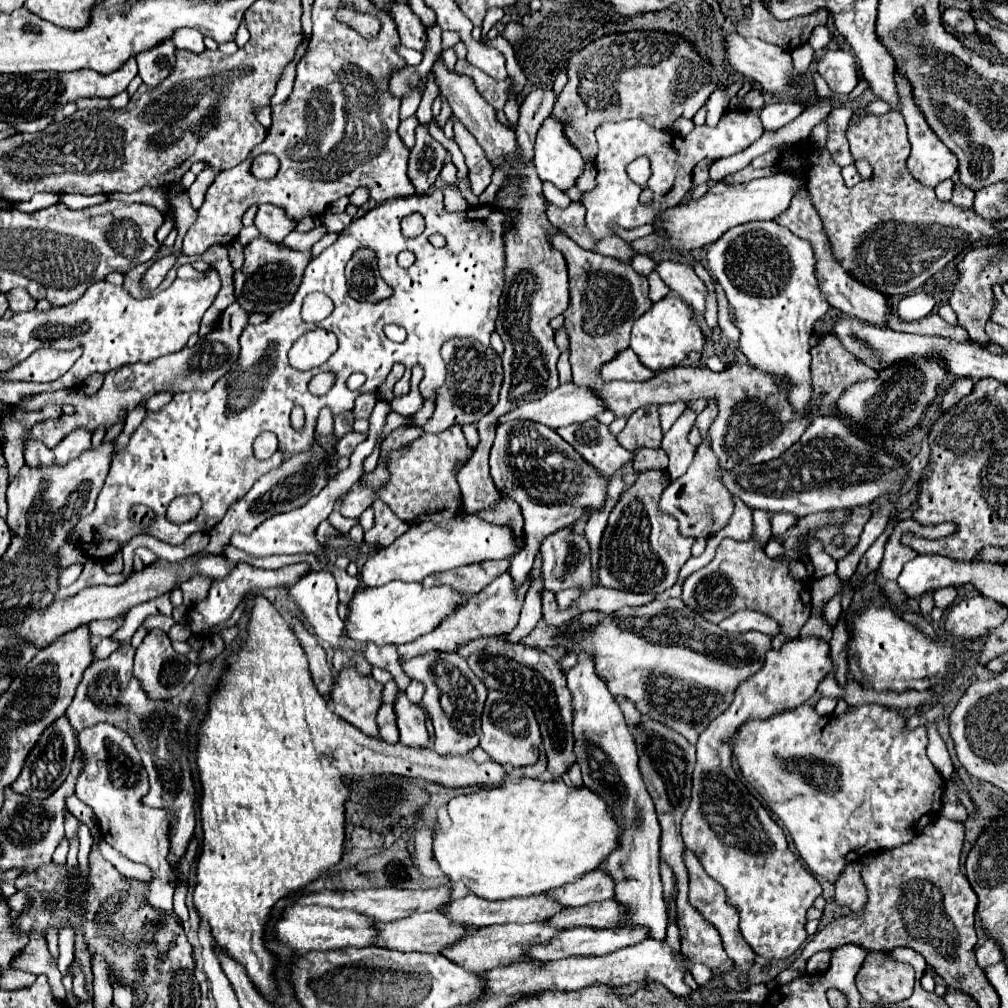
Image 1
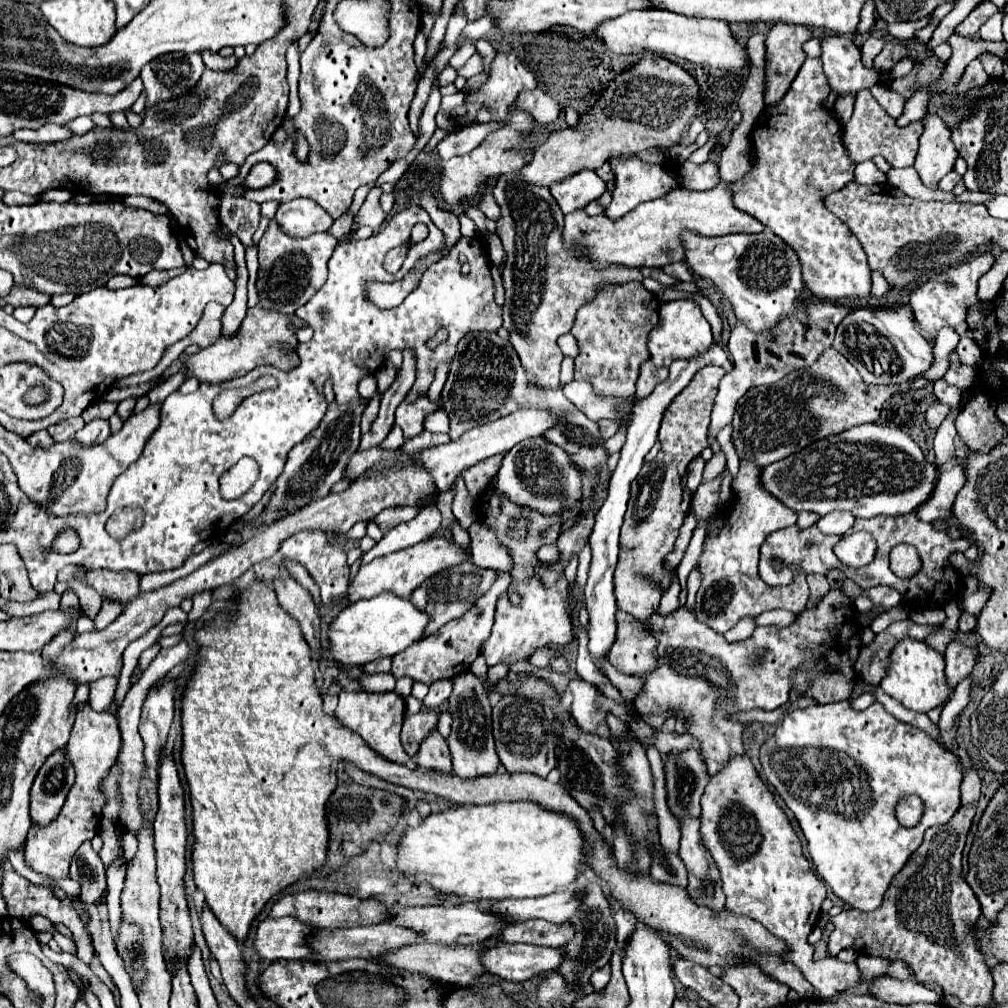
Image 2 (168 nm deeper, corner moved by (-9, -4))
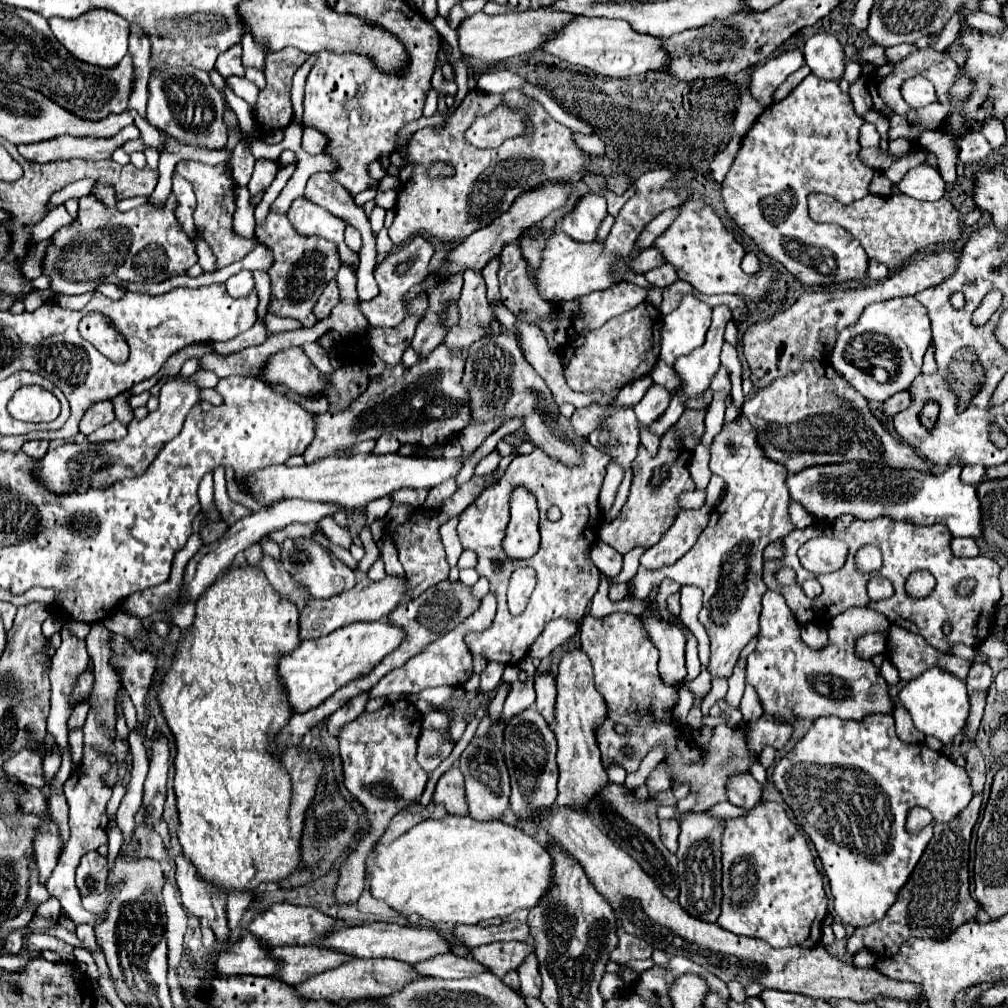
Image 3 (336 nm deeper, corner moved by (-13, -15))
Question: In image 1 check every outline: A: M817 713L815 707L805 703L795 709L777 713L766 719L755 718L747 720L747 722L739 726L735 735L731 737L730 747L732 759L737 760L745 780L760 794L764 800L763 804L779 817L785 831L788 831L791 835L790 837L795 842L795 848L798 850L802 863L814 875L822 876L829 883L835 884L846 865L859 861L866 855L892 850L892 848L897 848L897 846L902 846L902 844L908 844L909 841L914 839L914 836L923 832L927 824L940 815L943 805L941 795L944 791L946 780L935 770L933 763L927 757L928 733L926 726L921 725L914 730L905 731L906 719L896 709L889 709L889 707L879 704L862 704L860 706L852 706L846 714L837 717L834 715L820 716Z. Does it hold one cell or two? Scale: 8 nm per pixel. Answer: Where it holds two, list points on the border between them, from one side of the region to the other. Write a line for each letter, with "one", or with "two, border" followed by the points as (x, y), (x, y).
A: one

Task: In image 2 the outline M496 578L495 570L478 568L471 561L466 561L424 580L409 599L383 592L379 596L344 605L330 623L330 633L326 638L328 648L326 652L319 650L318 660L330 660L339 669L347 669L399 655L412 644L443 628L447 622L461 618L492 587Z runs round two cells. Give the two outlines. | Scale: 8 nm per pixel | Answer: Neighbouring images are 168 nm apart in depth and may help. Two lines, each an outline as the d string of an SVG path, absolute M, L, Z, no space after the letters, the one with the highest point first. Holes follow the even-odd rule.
M466 561L446 568L442 572L437 572L435 576L431 576L428 580L424 580L424 583L419 584L409 599L418 609L427 612L428 617L431 617L423 639L443 628L447 622L461 618L464 613L472 608L476 600L492 587L496 578L495 570L478 568L471 561Z
M383 592L379 596L344 605L330 623L330 633L326 638L328 648L326 652L319 650L318 660L330 660L339 669L347 669L352 666L363 667L363 664L378 659L392 658L423 640L430 619L427 612L422 612L412 604L411 599L403 599L391 592Z

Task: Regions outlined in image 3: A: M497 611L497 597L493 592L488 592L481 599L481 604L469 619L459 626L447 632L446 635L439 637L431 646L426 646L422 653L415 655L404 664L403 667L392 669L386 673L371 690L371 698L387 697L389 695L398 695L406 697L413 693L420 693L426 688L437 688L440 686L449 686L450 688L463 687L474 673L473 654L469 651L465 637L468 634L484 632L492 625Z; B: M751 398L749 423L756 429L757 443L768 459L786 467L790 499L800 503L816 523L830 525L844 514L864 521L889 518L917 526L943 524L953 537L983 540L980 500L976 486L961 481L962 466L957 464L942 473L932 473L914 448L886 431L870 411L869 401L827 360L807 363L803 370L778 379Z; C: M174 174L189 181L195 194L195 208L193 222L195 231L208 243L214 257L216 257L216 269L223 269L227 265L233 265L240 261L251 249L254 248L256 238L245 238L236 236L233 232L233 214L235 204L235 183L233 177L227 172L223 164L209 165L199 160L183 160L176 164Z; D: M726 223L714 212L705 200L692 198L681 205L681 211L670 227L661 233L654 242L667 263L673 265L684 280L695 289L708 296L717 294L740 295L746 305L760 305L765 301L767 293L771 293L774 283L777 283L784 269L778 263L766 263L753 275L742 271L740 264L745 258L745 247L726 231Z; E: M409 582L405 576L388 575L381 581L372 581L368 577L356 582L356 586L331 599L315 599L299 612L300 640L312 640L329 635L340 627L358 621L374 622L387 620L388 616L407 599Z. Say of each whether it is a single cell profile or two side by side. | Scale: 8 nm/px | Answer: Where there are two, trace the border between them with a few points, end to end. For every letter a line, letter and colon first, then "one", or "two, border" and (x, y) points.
A: one
B: two, border (930, 472), (911, 467), (896, 468), (851, 460), (805, 466), (799, 471), (788, 474)
C: one
D: one
E: one

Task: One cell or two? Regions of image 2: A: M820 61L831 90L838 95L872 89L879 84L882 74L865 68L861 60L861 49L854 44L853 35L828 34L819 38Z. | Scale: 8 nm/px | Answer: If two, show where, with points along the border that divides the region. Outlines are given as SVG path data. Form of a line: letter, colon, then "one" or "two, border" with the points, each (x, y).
A: one

